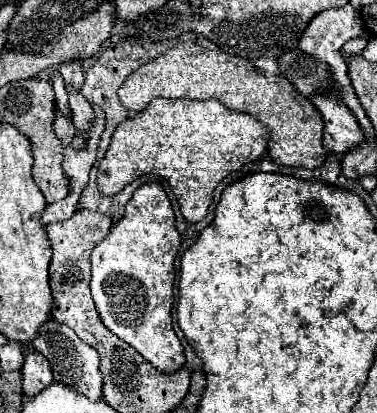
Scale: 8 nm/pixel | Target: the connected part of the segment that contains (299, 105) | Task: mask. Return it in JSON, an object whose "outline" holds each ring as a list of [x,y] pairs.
{"outline":[[[178,43],[168,53],[132,73],[132,77],[128,77],[118,89],[118,97],[130,111],[142,111],[154,97],[198,101],[218,99],[232,111],[256,117],[272,131],[268,151],[276,163],[318,169],[326,161],[326,151],[322,147],[324,119],[320,117],[320,111],[306,97],[300,97],[284,77],[264,73],[242,57],[214,53],[196,43]]]}

